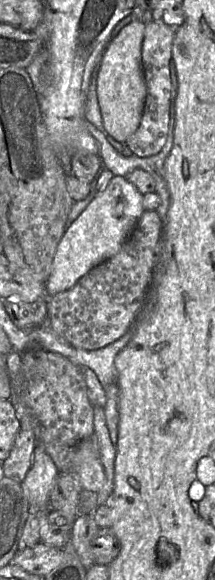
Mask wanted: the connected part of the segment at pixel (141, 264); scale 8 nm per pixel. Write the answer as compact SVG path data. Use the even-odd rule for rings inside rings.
M156 210L144 211L126 244L112 258L92 268L68 290L48 298L52 330L69 345L96 350L122 337L137 318L160 253L162 221Z

